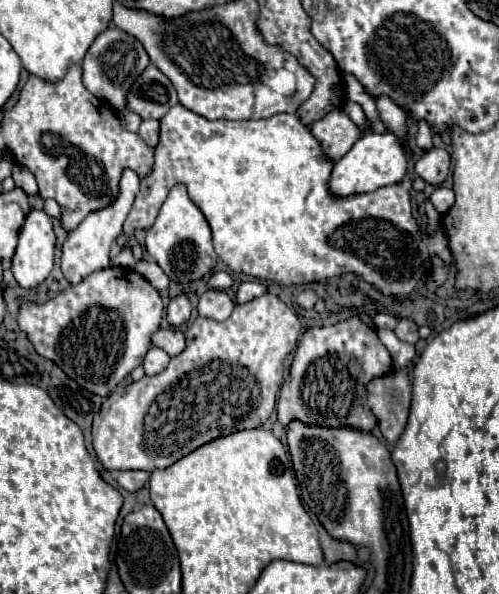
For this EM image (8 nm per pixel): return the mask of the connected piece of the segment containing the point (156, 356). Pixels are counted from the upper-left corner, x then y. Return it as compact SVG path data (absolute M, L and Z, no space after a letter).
M151 346L149 352L145 354L145 360L143 360L145 374L147 374L147 376L153 376L153 374L163 372L163 368L167 368L169 360L171 360L171 358L169 358L167 352L163 352L163 350L157 348L157 346Z

